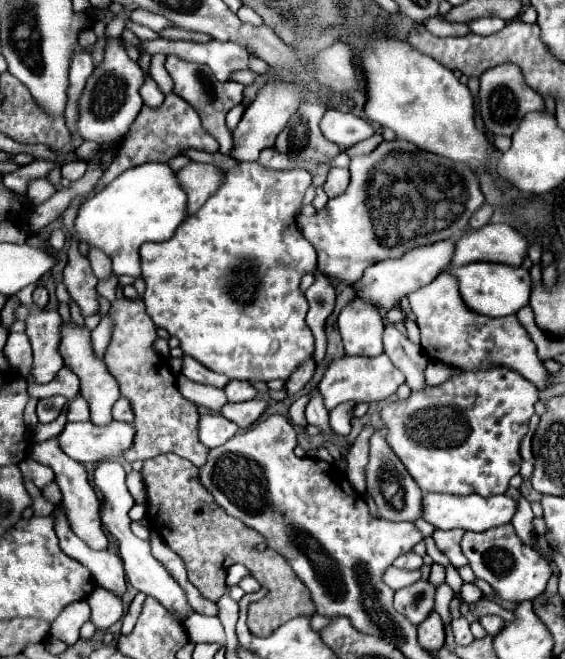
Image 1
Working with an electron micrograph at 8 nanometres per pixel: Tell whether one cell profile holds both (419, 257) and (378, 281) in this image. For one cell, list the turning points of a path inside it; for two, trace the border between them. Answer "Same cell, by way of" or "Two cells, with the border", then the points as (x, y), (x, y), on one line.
Same cell, by way of (399, 274)

